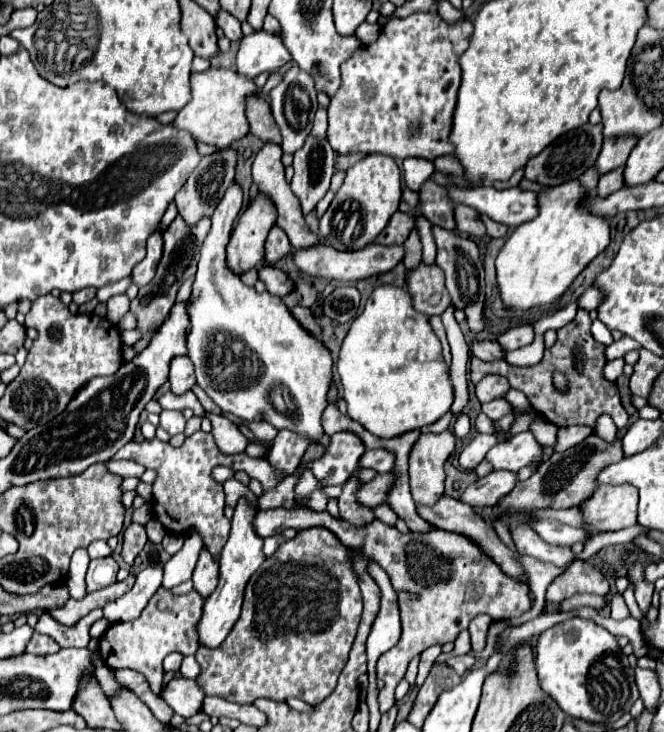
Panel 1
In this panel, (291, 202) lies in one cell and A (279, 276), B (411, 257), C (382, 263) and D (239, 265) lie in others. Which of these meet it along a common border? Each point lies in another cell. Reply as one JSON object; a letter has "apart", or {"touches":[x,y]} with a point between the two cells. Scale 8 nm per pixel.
{"A":"apart","B":"apart","C":{"touches":[307,247]},"D":{"touches":[273,204]}}

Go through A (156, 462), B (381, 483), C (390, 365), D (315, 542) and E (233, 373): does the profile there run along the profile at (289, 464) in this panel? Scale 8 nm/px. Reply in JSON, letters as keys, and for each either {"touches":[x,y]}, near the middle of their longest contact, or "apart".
{"A":{"touches":[273,467]},"B":"apart","C":"apart","D":"apart","E":{"touches":[296,433]}}

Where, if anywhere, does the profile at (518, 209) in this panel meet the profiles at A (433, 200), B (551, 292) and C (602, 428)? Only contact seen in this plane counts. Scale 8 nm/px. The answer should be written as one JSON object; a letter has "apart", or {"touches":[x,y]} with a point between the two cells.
{"A":{"touches":[450,196]},"B":{"touches":[533,217]},"C":"apart"}

